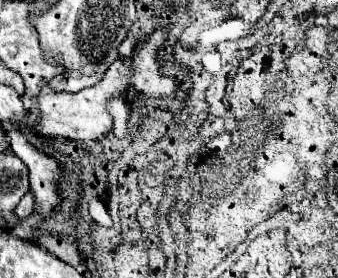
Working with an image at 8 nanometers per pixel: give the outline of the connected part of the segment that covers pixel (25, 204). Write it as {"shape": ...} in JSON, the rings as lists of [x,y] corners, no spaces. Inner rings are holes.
{"shape":[[[26,195],[26,197],[18,203],[18,207],[16,207],[16,217],[26,219],[26,217],[32,215],[32,211],[34,211],[34,197],[32,197],[32,195]]]}

